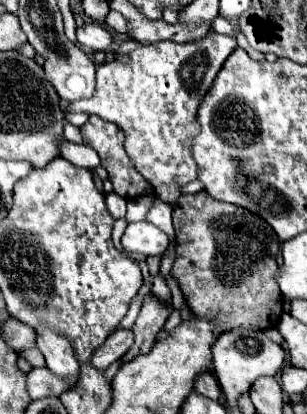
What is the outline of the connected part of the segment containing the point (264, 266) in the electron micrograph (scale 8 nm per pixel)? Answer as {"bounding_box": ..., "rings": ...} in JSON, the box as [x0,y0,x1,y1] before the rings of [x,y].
{"bounding_box":[171,192,283,334],"rings":[[[199,192],[199,194],[185,194],[183,198],[177,200],[177,206],[173,208],[173,226],[177,232],[177,246],[171,276],[183,290],[185,302],[193,314],[209,322],[215,322],[215,334],[223,334],[233,328],[265,330],[277,326],[283,312],[283,300],[273,276],[277,272],[275,258],[281,242],[263,218],[235,204],[225,204],[213,200],[205,192]]]}

